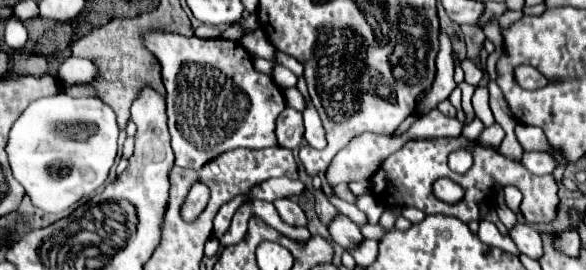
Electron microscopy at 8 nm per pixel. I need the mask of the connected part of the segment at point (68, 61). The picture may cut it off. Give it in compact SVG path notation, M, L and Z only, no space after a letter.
M73 55L66 58L58 70L59 80L64 87L70 87L75 82L91 82L97 78L97 68L91 60L83 60Z

